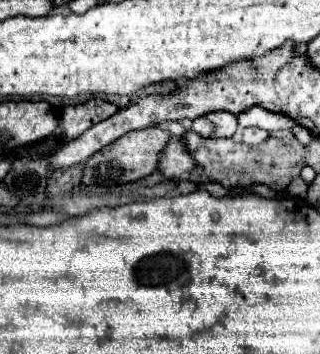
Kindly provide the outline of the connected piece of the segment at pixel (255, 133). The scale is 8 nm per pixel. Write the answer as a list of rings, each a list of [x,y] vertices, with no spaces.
[[[247,127],[243,131],[243,141],[249,143],[249,145],[257,145],[259,141],[265,141],[267,137],[269,137],[269,133],[263,131],[263,129],[259,129],[259,127]]]

